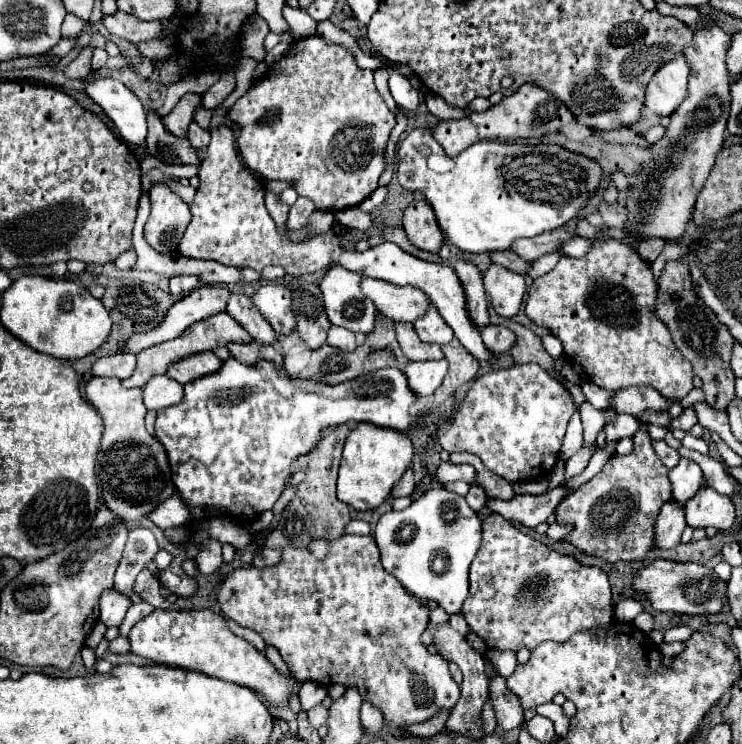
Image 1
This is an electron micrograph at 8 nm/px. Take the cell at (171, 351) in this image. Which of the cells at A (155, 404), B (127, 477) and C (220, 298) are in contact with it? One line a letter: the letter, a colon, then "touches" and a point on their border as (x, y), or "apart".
A: touches (154, 377)
B: touches (129, 387)
C: touches (181, 332)

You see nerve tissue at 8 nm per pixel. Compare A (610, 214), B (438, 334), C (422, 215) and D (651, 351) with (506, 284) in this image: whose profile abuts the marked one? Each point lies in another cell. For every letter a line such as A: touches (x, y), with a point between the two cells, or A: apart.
A: apart
B: apart
C: apart
D: touches (526, 292)

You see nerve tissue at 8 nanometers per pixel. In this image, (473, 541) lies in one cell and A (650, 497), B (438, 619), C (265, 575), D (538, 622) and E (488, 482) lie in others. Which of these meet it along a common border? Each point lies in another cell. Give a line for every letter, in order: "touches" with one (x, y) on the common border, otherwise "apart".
A: apart
B: touches (444, 609)
C: touches (392, 574)
D: touches (470, 565)
E: apart

